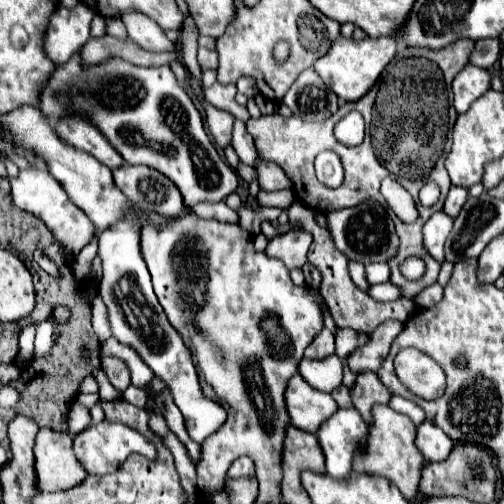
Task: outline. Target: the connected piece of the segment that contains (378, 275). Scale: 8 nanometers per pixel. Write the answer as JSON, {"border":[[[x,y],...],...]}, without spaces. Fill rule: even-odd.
{"border":[[[378,262],[366,264],[366,280],[368,280],[368,284],[388,282],[388,276],[390,276],[390,268],[386,264],[378,264]]]}

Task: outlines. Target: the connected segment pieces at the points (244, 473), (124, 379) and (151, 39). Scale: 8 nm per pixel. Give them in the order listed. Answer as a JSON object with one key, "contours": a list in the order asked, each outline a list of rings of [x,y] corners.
{"contours":[[[[242,456],[238,458],[232,468],[228,470],[228,478],[234,480],[234,478],[254,478],[256,476],[256,466],[254,466],[254,460],[250,460],[248,456]]],[[[104,358],[104,360],[102,360],[102,368],[104,368],[106,376],[110,378],[110,384],[112,384],[120,394],[124,394],[124,390],[130,386],[130,372],[128,372],[128,368],[124,366],[124,362],[118,360],[118,358]]],[[[126,12],[124,14],[124,24],[128,26],[128,36],[136,44],[140,44],[142,48],[154,50],[154,52],[172,52],[172,50],[176,50],[174,42],[170,42],[164,36],[162,28],[154,20],[150,20],[148,16],[144,16],[140,12],[132,12],[132,14]]]]}

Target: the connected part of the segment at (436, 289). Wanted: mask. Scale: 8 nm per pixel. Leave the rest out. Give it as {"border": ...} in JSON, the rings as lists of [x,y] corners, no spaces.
{"border":[[[438,283],[426,287],[414,297],[414,302],[423,307],[429,308],[436,305],[443,298],[443,287]]]}

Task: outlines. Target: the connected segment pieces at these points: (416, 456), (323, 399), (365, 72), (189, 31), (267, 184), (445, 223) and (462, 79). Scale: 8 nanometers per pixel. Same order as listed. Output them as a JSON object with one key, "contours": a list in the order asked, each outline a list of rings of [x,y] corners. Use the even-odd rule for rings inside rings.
{"contours":[[[[374,406],[372,416],[374,416],[374,422],[368,424],[368,438],[366,438],[364,450],[354,456],[352,468],[356,472],[370,472],[370,474],[388,478],[410,500],[418,494],[420,468],[424,466],[424,456],[418,452],[418,448],[414,448],[416,426],[408,416],[398,414],[388,406]]],[[[294,374],[288,380],[284,400],[292,426],[306,432],[316,432],[318,426],[338,408],[330,394],[312,388],[300,374]]],[[[340,36],[338,40],[334,40],[330,50],[314,62],[314,70],[338,98],[352,102],[370,90],[370,86],[378,80],[378,76],[382,74],[386,64],[394,58],[394,54],[396,54],[396,40],[390,36],[380,38],[366,36],[362,40]]],[[[188,16],[184,20],[184,34],[182,34],[182,56],[184,56],[184,62],[190,70],[190,76],[200,82],[202,80],[202,70],[196,62],[196,40],[198,40],[198,30],[192,22],[192,18]]],[[[258,160],[258,166],[256,166],[260,178],[260,188],[266,190],[266,192],[274,192],[274,190],[282,190],[282,188],[290,188],[290,180],[284,178],[282,170],[276,168],[276,164],[268,164],[264,160]]],[[[438,210],[430,216],[430,220],[424,224],[424,246],[428,248],[430,256],[438,262],[444,262],[444,242],[452,230],[454,218],[450,218],[446,212]]],[[[466,64],[452,82],[454,108],[456,112],[466,112],[470,104],[480,98],[490,88],[490,72],[472,64]]]]}

